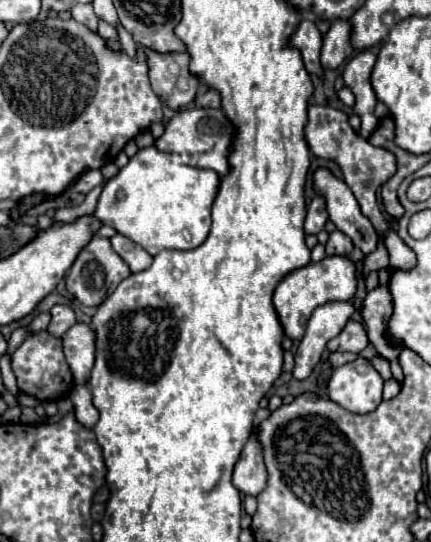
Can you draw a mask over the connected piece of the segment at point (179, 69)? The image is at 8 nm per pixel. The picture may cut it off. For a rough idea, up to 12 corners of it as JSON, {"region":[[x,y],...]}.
{"region":[[142,48],[162,104],[180,110],[196,98],[186,52]]}

